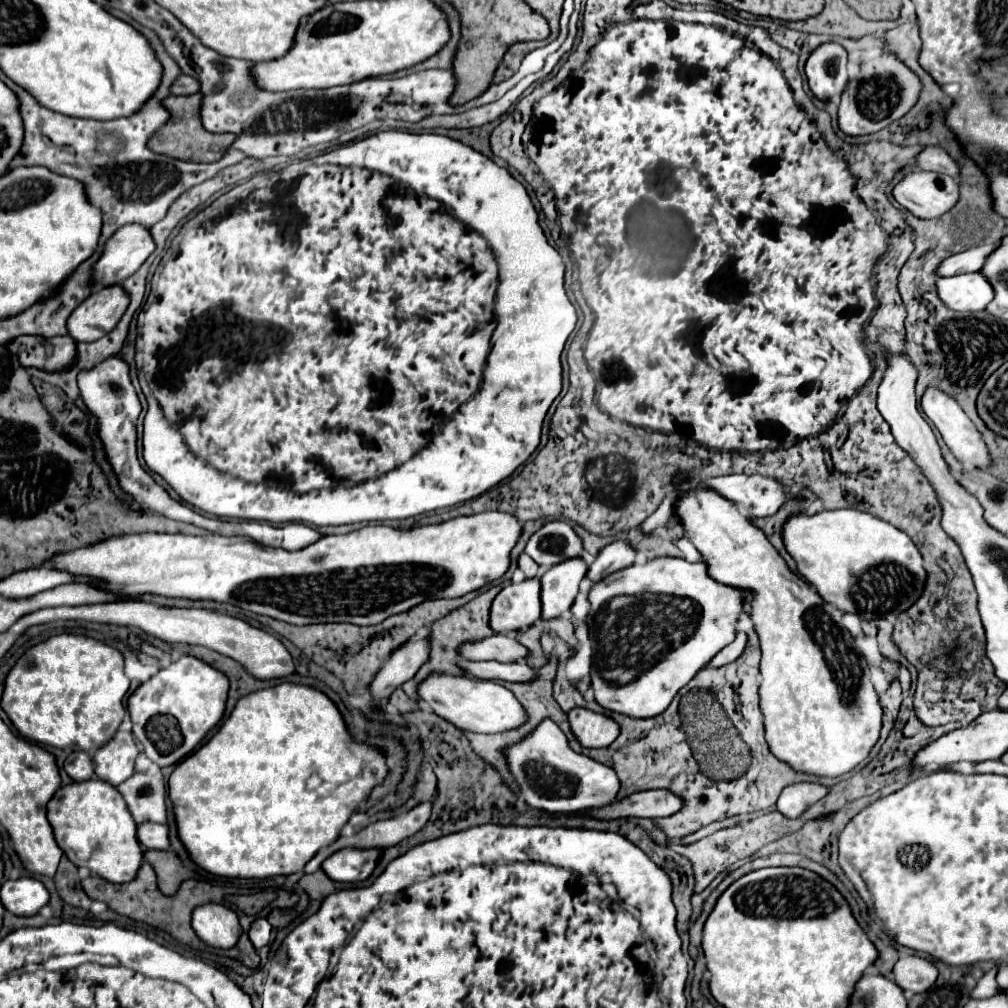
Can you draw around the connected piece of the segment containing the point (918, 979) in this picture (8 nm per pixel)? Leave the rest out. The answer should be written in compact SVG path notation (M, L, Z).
M904 956L894 966L896 984L908 994L918 994L928 990L938 978L938 968L922 956Z

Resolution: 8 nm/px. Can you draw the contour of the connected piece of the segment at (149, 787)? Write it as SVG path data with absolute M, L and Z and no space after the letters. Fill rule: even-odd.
M134 774L118 786L118 792L124 796L128 810L136 824L144 822L168 822L166 812L166 784L162 774Z

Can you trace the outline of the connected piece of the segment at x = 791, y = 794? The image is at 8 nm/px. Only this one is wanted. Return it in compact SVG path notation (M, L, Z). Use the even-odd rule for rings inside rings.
M804 782L800 786L788 786L780 794L780 798L776 802L776 810L780 810L780 814L784 814L786 818L798 818L816 800L824 798L826 792L828 792L828 788L818 786L818 784L810 784L810 782Z

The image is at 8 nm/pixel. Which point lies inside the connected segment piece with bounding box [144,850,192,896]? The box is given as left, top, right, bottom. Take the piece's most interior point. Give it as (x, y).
(171, 872)

